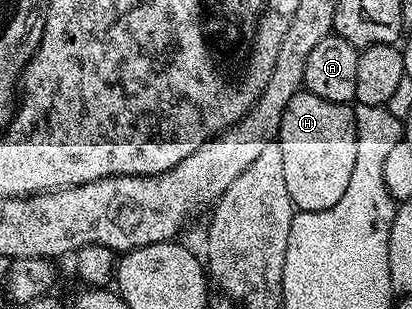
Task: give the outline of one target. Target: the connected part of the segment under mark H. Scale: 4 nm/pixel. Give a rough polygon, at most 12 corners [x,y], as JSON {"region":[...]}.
{"region":[[300,90],[277,143],[298,211],[329,209],[357,160],[355,114]]}

